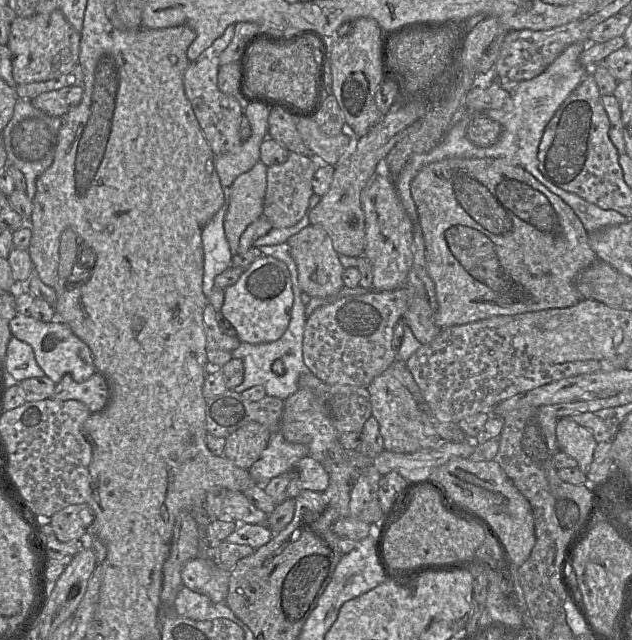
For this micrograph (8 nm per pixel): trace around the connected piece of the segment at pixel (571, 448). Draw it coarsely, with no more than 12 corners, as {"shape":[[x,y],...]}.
{"shape":[[558,418],[560,450],[586,472],[598,444],[571,418]]}

